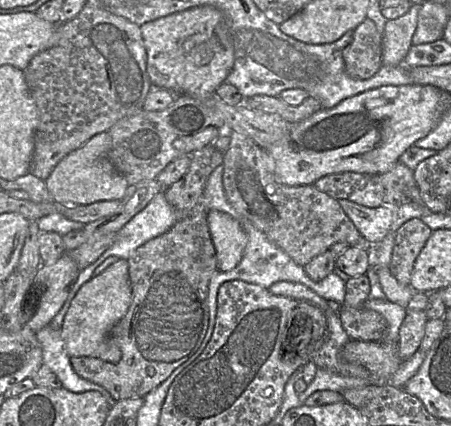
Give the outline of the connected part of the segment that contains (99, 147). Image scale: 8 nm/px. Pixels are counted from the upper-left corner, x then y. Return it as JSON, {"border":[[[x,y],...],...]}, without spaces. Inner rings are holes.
{"border":[[[102,132],[63,158],[45,181],[54,201],[66,205],[88,205],[108,200],[122,201],[129,184],[109,159],[111,144],[109,133]]]}

